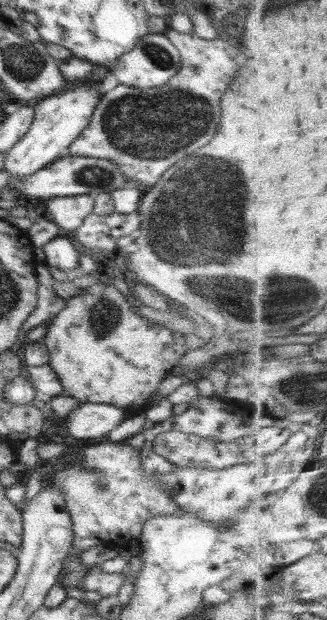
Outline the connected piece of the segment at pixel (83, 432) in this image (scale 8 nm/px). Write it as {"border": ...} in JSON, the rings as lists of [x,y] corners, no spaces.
{"border":[[[82,403],[64,420],[65,432],[78,441],[88,438],[104,438],[115,430],[129,415],[111,404]]]}

